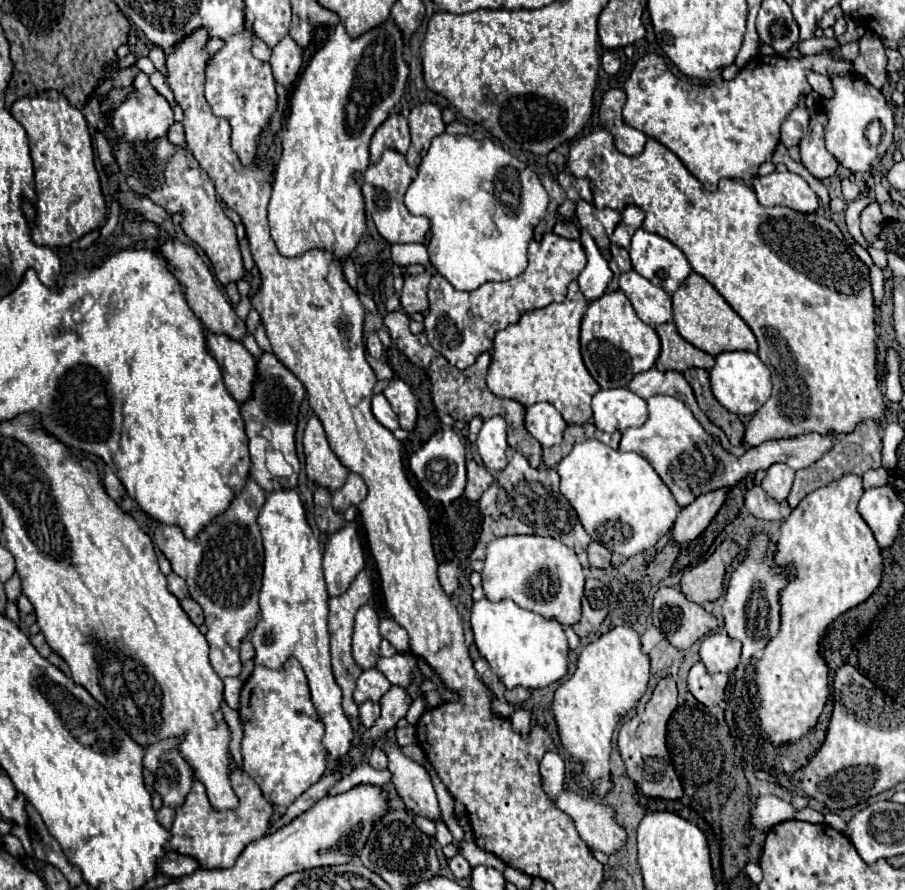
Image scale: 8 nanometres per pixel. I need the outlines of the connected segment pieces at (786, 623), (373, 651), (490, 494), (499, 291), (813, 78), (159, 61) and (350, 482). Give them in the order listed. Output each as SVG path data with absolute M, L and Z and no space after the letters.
M842 476L842 480L832 480L830 484L804 496L780 526L776 562L796 564L798 576L780 592L782 626L778 636L770 640L770 644L764 650L764 656L756 664L756 682L760 696L758 718L760 726L770 734L770 740L776 744L794 742L816 724L828 700L828 666L818 654L818 642L834 618L862 604L880 584L882 552L872 536L872 530L856 510L862 494L864 488L860 476Z
M364 604L356 612L354 634L352 634L352 656L362 670L374 668L380 658L379 616L372 606Z
M494 482L494 484L482 494L482 498L478 500L478 506L480 506L482 514L492 516L494 520L500 518L500 512L498 512L498 508L496 508L496 494L498 494L498 482Z
M546 234L542 242L532 240L528 248L528 268L514 280L486 282L474 292L456 290L444 276L434 274L428 286L430 308L424 318L428 344L440 352L452 366L464 370L476 362L482 352L488 352L494 334L508 324L518 322L522 312L544 308L566 298L566 286L578 278L586 266L586 254L578 240L566 240L556 234Z
M810 72L808 74L808 84L810 84L812 90L818 92L820 96L824 96L824 98L832 96L832 83L828 76L822 76L816 72Z
M152 46L150 48L150 56L148 56L150 60L152 60L152 64L156 66L156 70L160 70L162 74L166 74L166 66L164 66L164 50L160 48L160 46Z
M350 472L346 484L332 494L332 506L336 512L344 512L348 506L358 506L366 498L366 482L360 474Z

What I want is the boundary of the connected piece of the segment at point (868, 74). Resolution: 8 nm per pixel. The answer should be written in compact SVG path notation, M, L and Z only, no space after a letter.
M866 32L860 38L860 56L852 62L854 72L862 74L874 88L882 90L888 82L884 44L874 32Z

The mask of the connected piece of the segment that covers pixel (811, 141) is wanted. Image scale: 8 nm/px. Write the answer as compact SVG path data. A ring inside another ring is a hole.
M824 114L814 116L810 120L808 132L800 140L802 164L818 180L832 178L836 174L836 168L838 168L836 158L824 146L824 126L826 126L826 116Z

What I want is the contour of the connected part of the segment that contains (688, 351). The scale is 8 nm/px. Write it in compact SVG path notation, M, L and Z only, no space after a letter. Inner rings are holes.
M666 322L660 324L656 328L660 342L662 342L662 352L660 358L656 362L658 370L676 370L676 372L684 372L691 368L702 368L710 370L715 358L702 352L692 344L688 344L676 330L674 322Z

